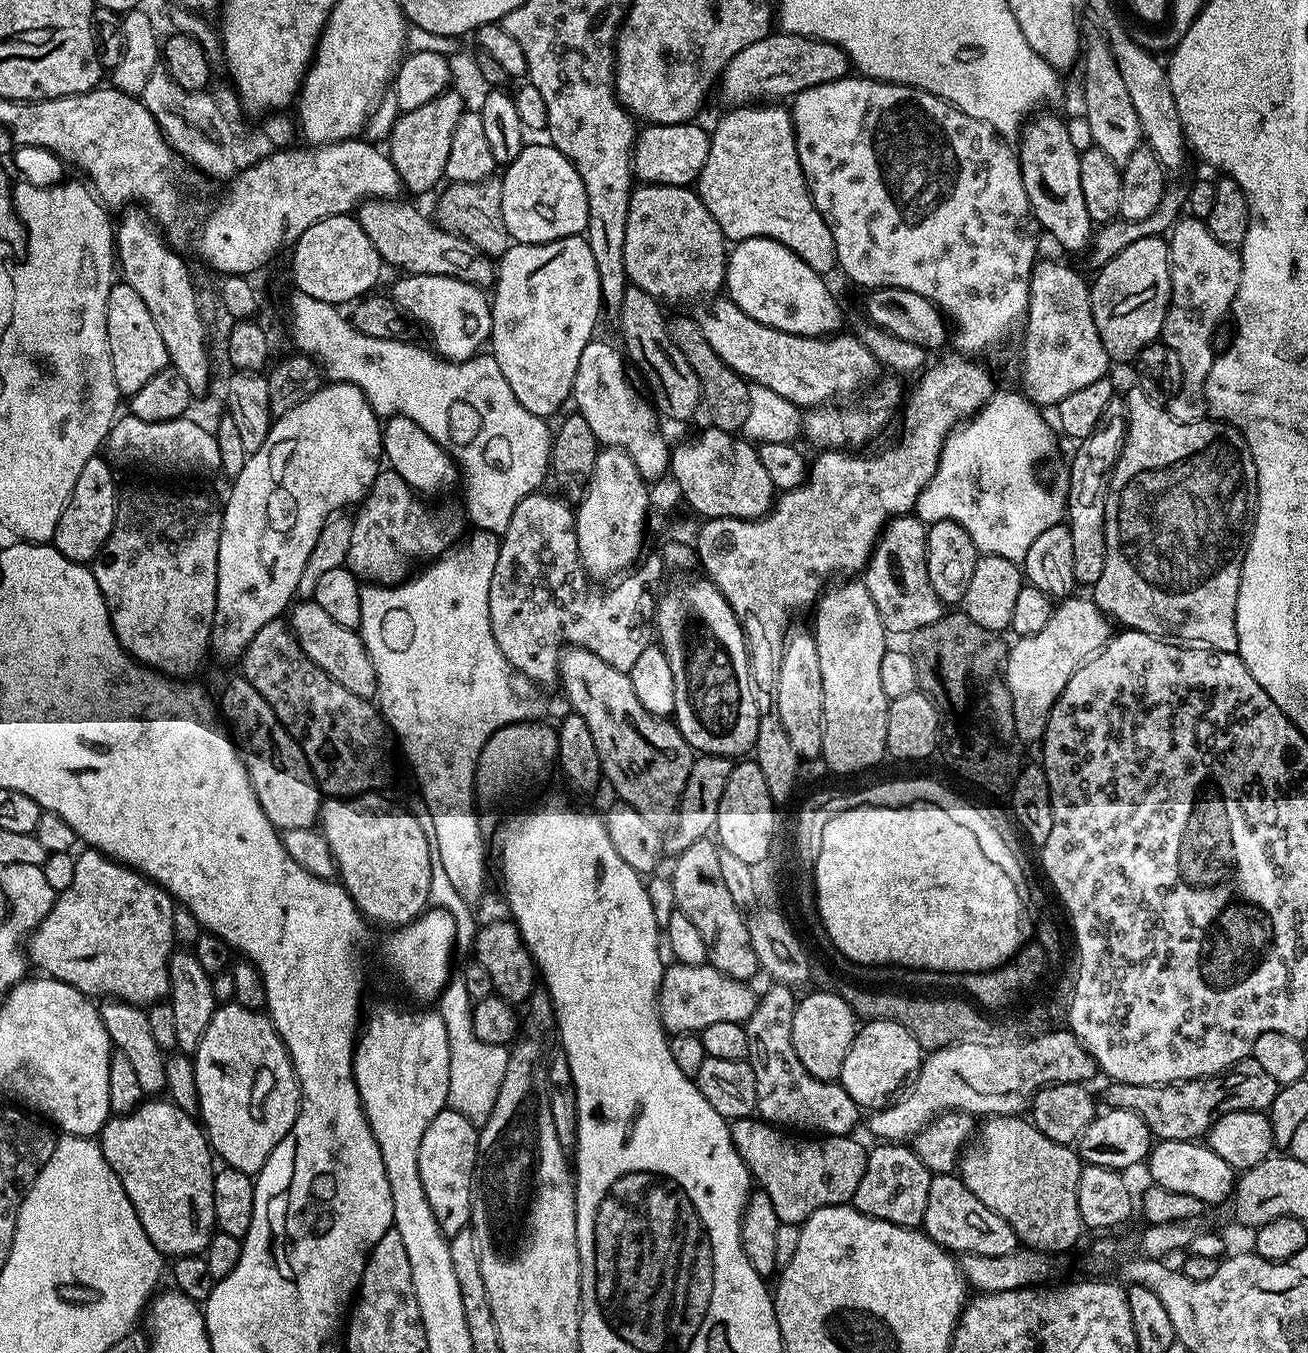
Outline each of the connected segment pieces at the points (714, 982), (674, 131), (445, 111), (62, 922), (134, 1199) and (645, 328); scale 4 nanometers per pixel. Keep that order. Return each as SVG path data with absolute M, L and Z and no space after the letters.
M669 963L664 969L660 983L660 1007L662 1023L669 1033L701 1033L714 1022L738 1022L744 1024L754 1014L758 1003L758 992L751 983L735 980L722 974L709 963L698 966Z
M696 122L648 124L636 132L636 143L632 146L632 175L645 184L692 186L699 180L709 154L710 132L707 127L699 128Z
M455 90L444 92L438 98L418 106L418 110L400 114L392 127L386 152L392 157L392 164L400 175L400 183L412 192L428 192L439 180L445 179L446 158L450 158L450 142L458 126L460 116L466 111L466 104Z
M84 850L76 856L76 865L74 866L74 882L70 882L70 887L62 890L56 897L54 906L50 914L46 916L33 930L31 936L26 941L26 955L33 965L41 968L45 977L53 980L61 980L70 986L74 986L85 996L89 998L115 998L124 1000L128 1004L137 1006L151 1006L159 1004L168 995L168 959L174 951L174 901L159 884L149 880L143 872L137 872L136 869L104 855L103 852L95 850Z
M148 1098L137 1104L131 1112L116 1114L109 1118L104 1124L104 1129L100 1132L98 1143L106 1162L114 1170L114 1174L118 1174L118 1178L138 1214L138 1222L142 1222L142 1230L146 1230L150 1242L154 1242L157 1250L168 1258L194 1256L203 1253L211 1242L216 1228L216 1219L214 1218L214 1182L212 1181L214 1175L214 1167L212 1168L214 1153L209 1145L207 1136L204 1134L203 1127L189 1113L182 1111L177 1104L173 1104L171 1100L167 1098Z
M630 284L623 295L622 306L618 309L625 344L623 347L629 361L633 361L642 372L657 411L666 418L688 420L695 414L698 406L701 407L701 384L693 368L686 362L685 355L670 342L668 320L661 309L663 310L661 303L652 295Z

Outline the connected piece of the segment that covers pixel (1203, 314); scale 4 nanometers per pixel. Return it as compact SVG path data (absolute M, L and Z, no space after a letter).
M1189 214L1172 225L1166 239L1172 297L1168 303L1162 343L1174 357L1175 363L1176 360L1180 363L1180 376L1184 379L1180 384L1180 393L1170 397L1166 407L1178 422L1189 424L1206 416L1202 389L1214 359L1212 335L1223 322L1224 315L1227 317L1232 311L1240 289L1242 262L1239 251L1233 245L1218 242L1203 219Z

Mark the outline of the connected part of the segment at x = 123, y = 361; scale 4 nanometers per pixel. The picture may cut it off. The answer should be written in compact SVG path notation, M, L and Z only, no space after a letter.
M123 282L113 283L110 302L106 306L106 334L110 342L110 362L114 362L114 382L125 397L131 398L154 374L169 367L166 346L158 334L158 326L146 302L134 291L134 286Z

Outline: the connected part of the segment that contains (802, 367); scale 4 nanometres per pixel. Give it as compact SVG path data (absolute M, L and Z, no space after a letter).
M731 298L720 299L701 303L701 308L694 312L702 334L712 342L714 354L745 380L782 394L798 409L827 405L831 396L848 396L875 378L878 363L859 335L799 336L783 332L750 318Z

